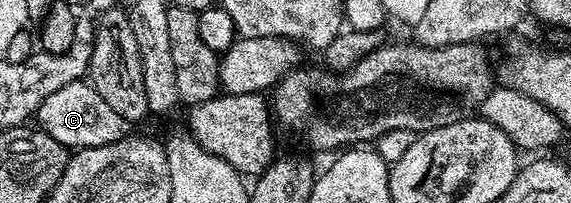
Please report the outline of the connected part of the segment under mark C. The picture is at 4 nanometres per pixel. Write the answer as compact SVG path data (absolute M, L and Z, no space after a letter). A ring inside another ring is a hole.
M79 80L65 85L60 91L52 93L41 104L35 114L42 131L48 138L69 151L99 148L116 144L123 135L118 128L120 120L114 113L98 103L91 83Z

